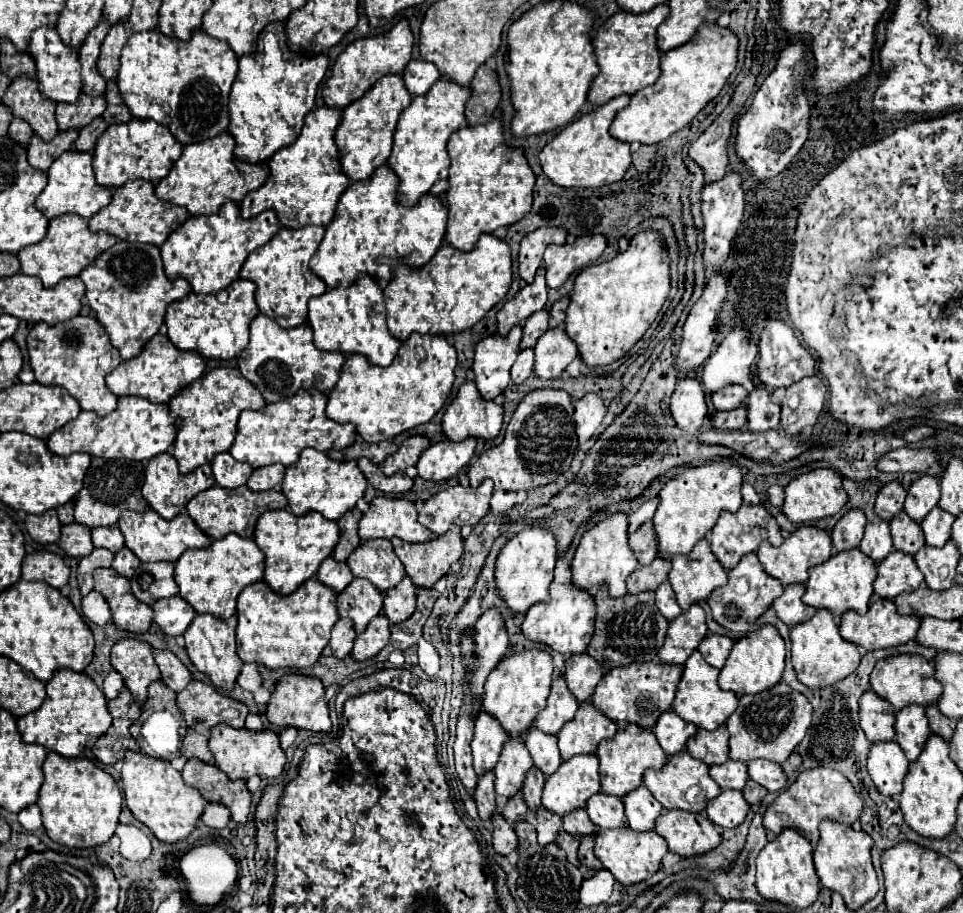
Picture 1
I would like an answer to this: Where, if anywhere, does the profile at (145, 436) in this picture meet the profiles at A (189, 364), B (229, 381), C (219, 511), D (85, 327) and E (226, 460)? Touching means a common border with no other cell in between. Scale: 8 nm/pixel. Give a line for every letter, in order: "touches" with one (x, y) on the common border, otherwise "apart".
A: touches (144, 399)
B: touches (173, 424)
C: apart
D: touches (102, 416)
E: apart

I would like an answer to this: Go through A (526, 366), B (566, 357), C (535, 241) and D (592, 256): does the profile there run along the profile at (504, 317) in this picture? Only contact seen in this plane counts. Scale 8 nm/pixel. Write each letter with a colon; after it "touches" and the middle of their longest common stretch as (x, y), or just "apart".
A: apart
B: apart
C: touches (534, 276)
D: touches (545, 277)

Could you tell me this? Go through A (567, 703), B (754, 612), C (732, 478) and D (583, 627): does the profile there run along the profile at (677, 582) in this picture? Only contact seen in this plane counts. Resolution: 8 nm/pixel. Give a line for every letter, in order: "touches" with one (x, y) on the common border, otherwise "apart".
A: apart
B: touches (719, 586)
C: touches (690, 550)
D: apart

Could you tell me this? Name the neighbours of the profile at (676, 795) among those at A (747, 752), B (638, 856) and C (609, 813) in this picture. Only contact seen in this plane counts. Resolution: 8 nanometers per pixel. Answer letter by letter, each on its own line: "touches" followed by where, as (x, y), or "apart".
A: apart
B: apart
C: apart

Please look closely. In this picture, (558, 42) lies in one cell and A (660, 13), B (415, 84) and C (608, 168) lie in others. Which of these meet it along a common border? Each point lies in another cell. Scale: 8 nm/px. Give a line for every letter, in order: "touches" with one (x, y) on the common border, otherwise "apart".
A: touches (595, 62)
B: apart
C: touches (569, 123)

